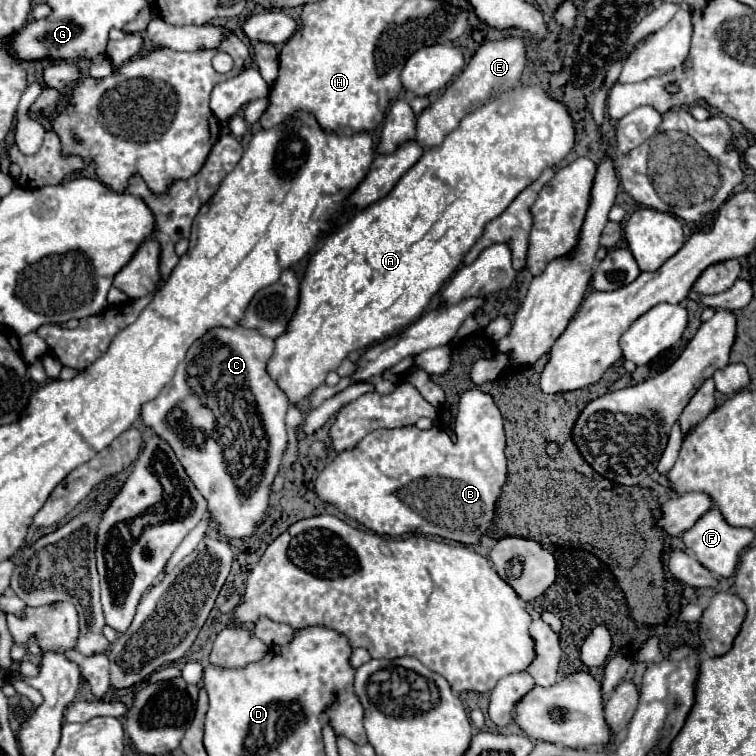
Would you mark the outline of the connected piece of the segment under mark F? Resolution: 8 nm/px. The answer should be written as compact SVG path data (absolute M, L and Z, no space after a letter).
M717 508L707 510L685 534L683 534L683 542L685 548L689 548L697 560L711 572L715 572L721 578L729 578L735 574L737 562L739 562L739 554L753 542L755 534L751 528L733 528L725 522L725 518L721 516L721 512Z

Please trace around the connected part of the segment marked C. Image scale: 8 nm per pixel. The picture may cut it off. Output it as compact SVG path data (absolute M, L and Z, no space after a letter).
M241 326L211 328L191 344L185 360L177 366L173 380L161 390L161 394L141 406L143 424L169 442L187 476L207 500L211 524L225 540L245 538L255 532L269 508L271 484L287 448L285 414L289 402L265 372L271 352L273 340L261 336L259 332Z

